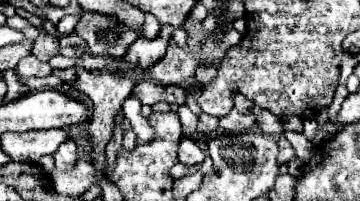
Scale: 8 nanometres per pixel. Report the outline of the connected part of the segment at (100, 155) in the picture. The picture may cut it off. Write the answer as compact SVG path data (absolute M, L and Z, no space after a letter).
M70 67L70 69L64 69L64 71L58 71L54 69L52 71L56 77L60 77L64 83L80 89L82 93L86 93L92 103L94 103L94 117L90 121L90 127L88 127L88 135L90 135L90 145L92 145L92 153L94 153L94 161L92 165L100 171L106 169L106 143L112 139L112 129L114 129L114 115L122 109L122 103L124 99L132 93L132 85L136 81L136 75L142 73L142 71L136 71L136 73L114 73L114 75L102 75L102 73L90 73L90 71L84 71L82 67Z

